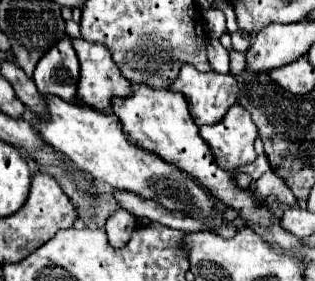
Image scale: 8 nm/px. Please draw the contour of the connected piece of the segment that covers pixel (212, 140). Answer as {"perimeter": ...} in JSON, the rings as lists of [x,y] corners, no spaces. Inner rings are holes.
{"perimeter":[[[233,105],[227,115],[215,125],[203,125],[199,135],[209,145],[215,163],[221,169],[235,169],[255,161],[253,143],[259,135],[251,113],[241,105]]]}

